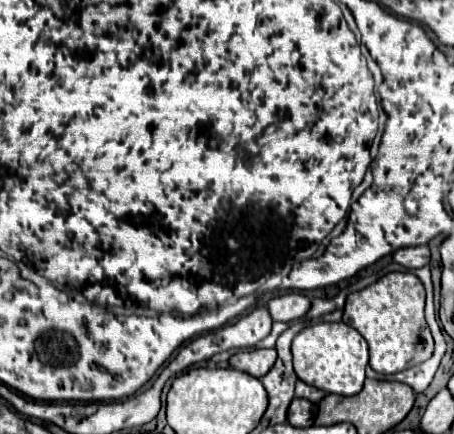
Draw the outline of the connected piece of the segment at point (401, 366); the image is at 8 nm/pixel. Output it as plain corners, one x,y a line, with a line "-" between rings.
393,271
373,285
351,293
343,309
343,323
357,329
369,345
369,365
373,371
389,375
427,361
433,355
433,337
425,321
425,289
409,271

